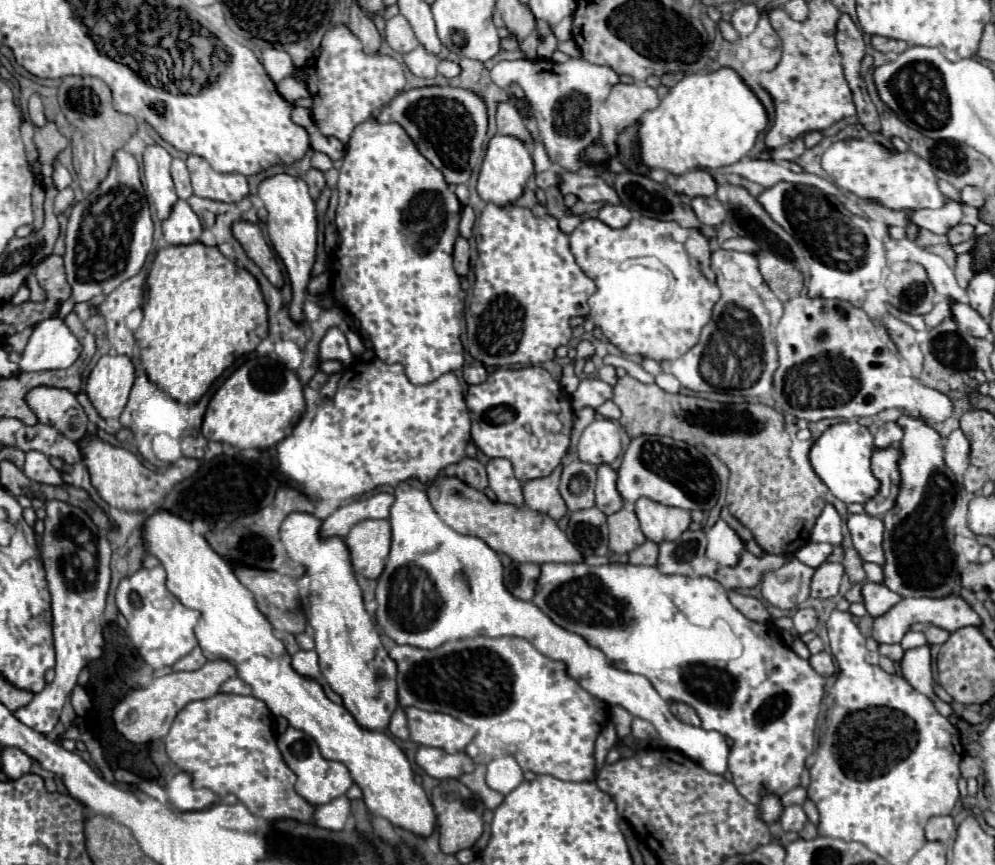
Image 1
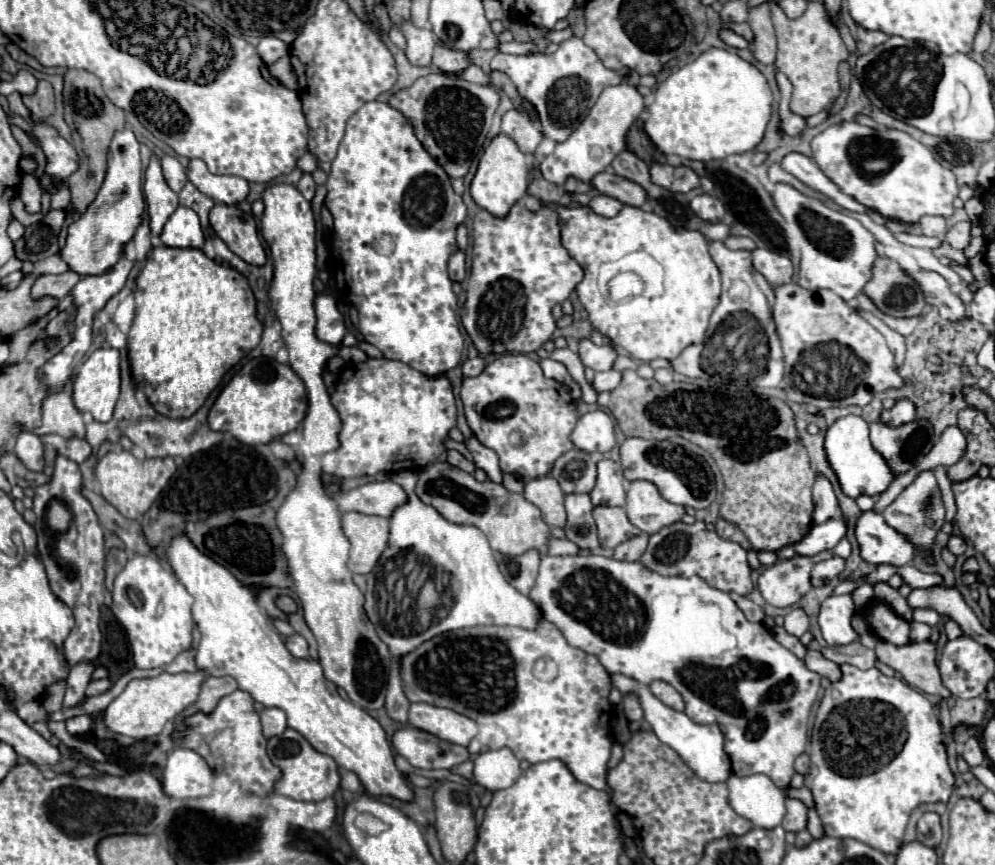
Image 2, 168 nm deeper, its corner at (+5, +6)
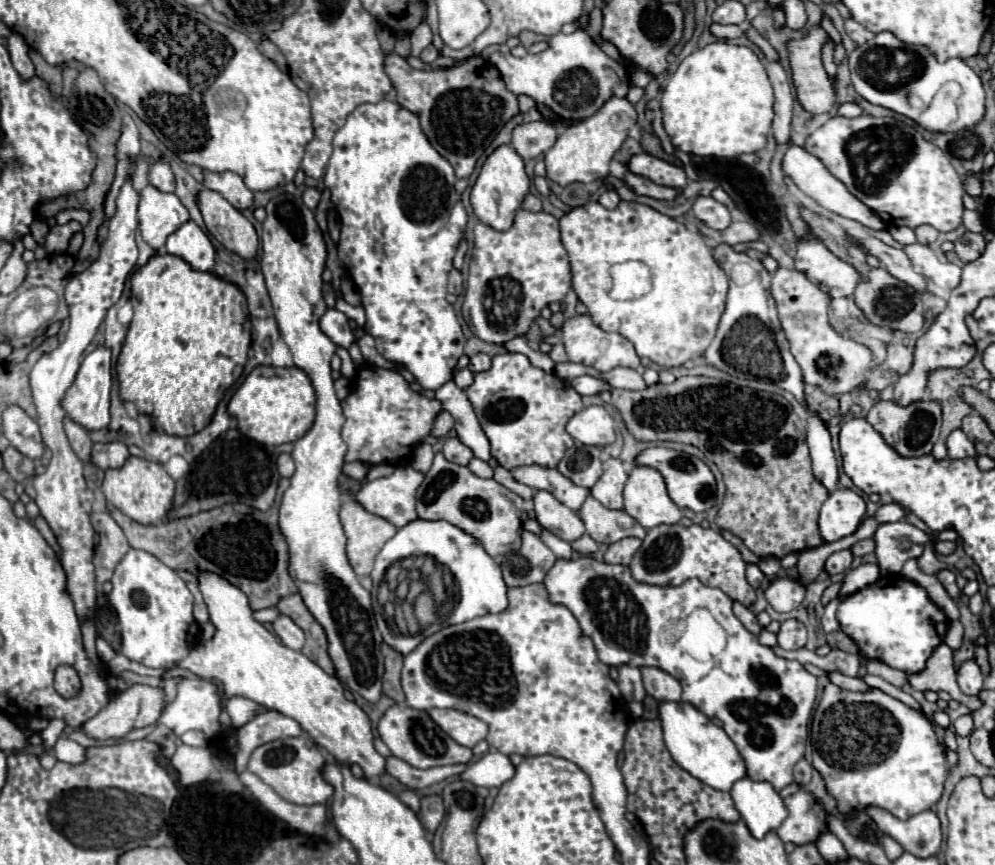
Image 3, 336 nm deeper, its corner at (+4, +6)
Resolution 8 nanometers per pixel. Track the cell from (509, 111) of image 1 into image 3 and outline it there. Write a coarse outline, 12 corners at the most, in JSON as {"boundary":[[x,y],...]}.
{"boundary":[[552,124],[514,128],[510,144],[524,160],[544,154],[556,140]]}

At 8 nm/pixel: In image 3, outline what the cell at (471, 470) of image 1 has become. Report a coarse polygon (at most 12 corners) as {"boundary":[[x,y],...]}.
{"boundary":[[458,438],[444,442],[446,460],[468,466],[472,450]]}

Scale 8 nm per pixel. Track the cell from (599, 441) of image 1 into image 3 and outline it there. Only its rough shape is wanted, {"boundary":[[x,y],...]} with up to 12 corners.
{"boundary":[[602,406],[574,414],[566,432],[586,446],[616,440],[614,418]]}

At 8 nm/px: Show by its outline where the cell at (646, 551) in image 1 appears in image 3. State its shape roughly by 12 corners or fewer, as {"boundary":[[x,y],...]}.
{"boundary":[[622,538],[608,546],[608,564],[628,566],[640,538]]}

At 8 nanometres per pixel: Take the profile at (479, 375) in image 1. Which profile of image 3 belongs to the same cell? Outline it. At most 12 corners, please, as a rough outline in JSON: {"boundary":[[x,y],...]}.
{"boundary":[[488,354],[470,358],[470,372],[486,372],[490,368]]}

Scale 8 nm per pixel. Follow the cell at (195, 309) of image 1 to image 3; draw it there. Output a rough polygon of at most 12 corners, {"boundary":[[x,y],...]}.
{"boundary":[[172,254],[130,278],[122,400],[210,422],[252,342],[244,292]]}

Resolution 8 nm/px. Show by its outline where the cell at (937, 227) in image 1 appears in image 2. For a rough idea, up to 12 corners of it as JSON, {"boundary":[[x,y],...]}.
{"boundary":[[923,216],[919,220],[925,236],[943,238],[947,220],[941,216]]}

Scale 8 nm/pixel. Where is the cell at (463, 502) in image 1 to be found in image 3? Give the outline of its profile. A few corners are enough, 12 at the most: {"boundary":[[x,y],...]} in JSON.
{"boundary":[[434,456],[416,512],[520,548],[524,500],[494,478]]}

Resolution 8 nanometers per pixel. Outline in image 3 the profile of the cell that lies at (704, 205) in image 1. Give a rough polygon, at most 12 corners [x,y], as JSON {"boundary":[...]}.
{"boundary":[[712,196],[698,198],[692,212],[714,230],[730,226],[730,212]]}

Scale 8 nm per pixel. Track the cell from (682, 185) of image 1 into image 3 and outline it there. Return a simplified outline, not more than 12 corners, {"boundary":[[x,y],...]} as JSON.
{"boundary":[[646,152],[630,158],[628,168],[656,184],[684,188],[680,166]]}

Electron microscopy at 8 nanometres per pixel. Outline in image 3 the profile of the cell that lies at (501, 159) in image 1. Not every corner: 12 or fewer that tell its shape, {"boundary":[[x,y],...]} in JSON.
{"boundary":[[510,144],[486,158],[472,186],[474,214],[508,230],[528,194],[524,160]]}

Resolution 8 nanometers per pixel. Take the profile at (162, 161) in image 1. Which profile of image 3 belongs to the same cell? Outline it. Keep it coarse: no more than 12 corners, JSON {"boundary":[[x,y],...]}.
{"boundary":[[154,186],[140,192],[138,224],[146,244],[160,250],[188,220],[176,194]]}

